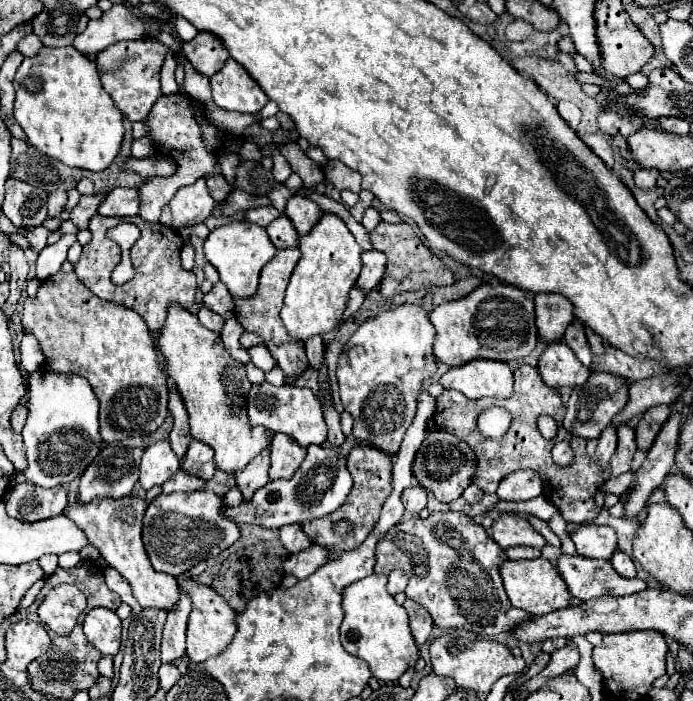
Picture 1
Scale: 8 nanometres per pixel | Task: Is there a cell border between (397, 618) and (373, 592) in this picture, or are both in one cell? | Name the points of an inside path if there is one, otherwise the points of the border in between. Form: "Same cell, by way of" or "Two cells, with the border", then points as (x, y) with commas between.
Same cell, by way of (382, 604)

